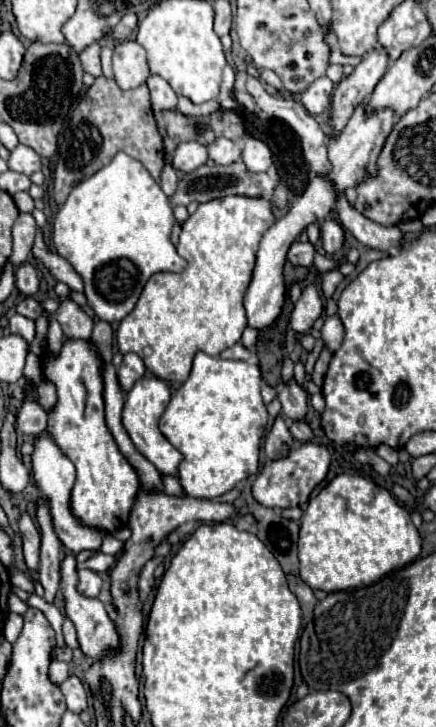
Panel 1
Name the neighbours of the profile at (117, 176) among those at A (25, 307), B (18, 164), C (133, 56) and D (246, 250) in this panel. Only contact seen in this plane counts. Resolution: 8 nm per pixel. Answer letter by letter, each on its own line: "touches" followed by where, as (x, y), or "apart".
A: apart
B: apart
C: apart
D: touches (154, 274)

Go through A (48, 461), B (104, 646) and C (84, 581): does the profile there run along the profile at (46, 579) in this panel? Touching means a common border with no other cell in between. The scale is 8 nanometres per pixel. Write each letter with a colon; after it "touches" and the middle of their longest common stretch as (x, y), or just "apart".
A: touches (51, 523)
B: touches (60, 574)
C: apart

